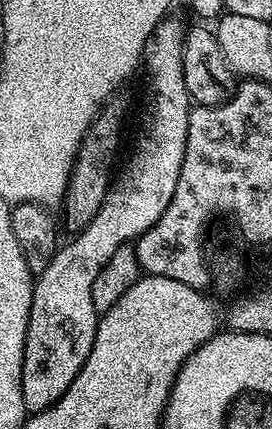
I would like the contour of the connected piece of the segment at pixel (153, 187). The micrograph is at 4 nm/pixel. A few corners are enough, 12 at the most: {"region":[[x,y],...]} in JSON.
{"region":[[185,23],[142,52],[134,149],[106,200],[36,276],[27,413],[72,386],[96,338],[94,283],[176,194],[192,107]]}

